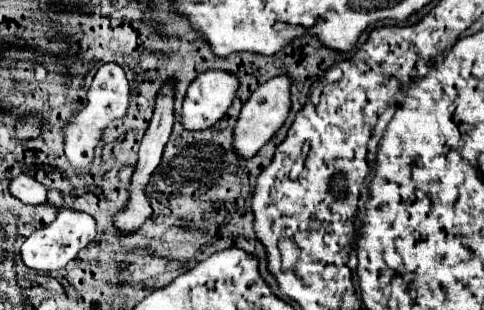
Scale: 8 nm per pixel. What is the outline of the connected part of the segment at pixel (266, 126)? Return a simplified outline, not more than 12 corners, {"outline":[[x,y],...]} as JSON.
{"outline":[[269,79],[243,105],[235,151],[253,157],[285,123],[291,79]]}

